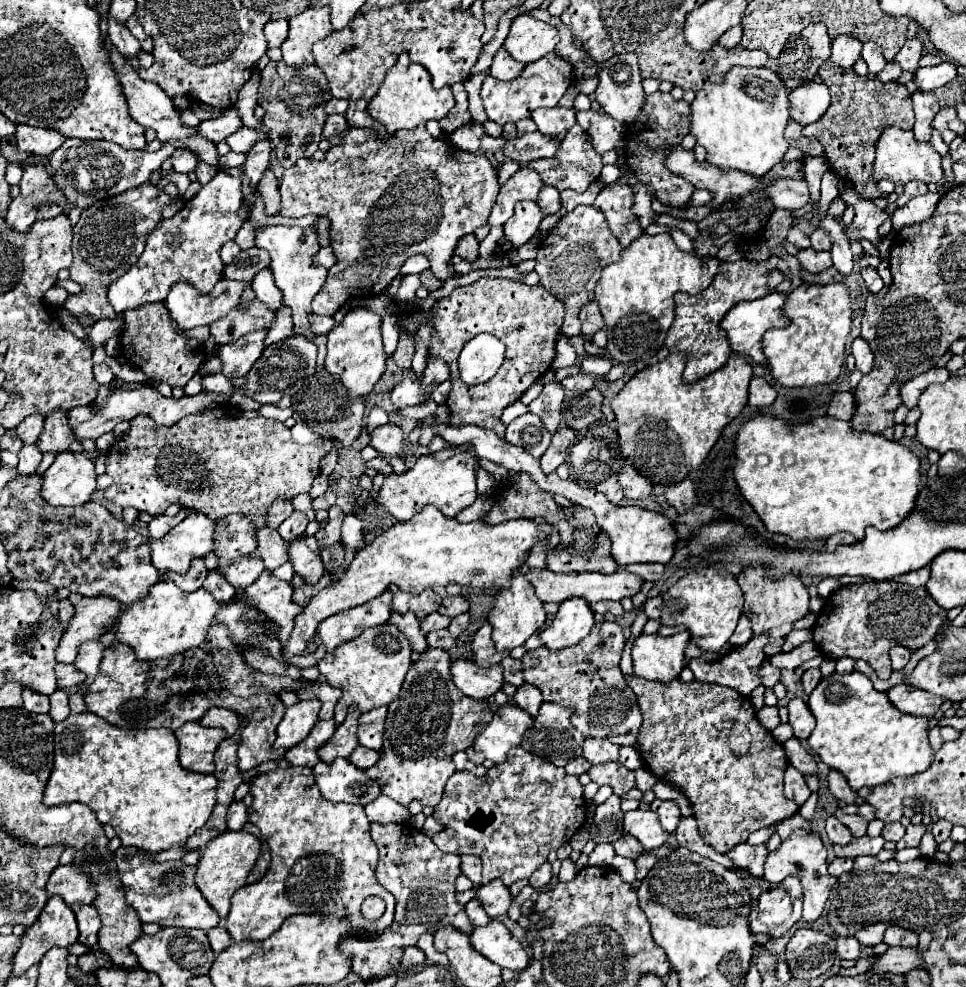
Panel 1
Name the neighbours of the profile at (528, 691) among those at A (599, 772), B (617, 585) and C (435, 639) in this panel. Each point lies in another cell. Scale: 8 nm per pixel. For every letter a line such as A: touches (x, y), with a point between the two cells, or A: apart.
A: apart
B: apart
C: apart

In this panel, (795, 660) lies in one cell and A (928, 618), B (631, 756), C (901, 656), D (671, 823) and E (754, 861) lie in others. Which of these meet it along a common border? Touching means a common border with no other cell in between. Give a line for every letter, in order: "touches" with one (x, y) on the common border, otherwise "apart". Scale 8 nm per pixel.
A: touches (816, 646)
B: apart
C: apart
D: apart
E: apart

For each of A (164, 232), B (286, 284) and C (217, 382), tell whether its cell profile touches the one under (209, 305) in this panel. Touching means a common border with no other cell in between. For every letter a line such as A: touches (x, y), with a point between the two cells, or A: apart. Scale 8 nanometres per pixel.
A: touches (193, 287)
B: apart
C: apart

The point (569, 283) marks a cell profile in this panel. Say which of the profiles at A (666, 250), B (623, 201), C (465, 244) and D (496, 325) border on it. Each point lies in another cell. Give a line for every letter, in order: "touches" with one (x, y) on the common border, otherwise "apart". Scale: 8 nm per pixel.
A: touches (601, 272)
B: touches (608, 225)
C: apart
D: touches (559, 301)

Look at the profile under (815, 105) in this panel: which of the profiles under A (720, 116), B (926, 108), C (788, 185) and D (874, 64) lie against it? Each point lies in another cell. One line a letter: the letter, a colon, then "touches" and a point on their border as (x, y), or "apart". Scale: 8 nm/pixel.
A: touches (789, 105)
B: apart
C: apart
D: apart

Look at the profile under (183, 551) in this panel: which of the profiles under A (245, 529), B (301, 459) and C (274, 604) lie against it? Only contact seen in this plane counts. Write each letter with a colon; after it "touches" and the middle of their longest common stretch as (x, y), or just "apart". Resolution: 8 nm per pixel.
A: touches (214, 535)
B: touches (206, 515)
C: apart

